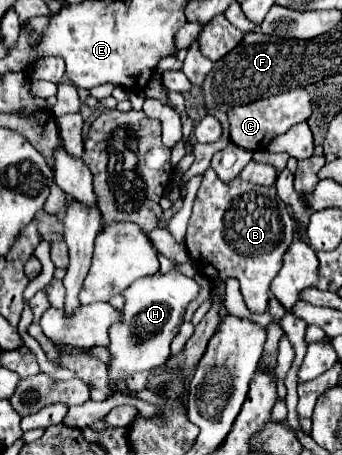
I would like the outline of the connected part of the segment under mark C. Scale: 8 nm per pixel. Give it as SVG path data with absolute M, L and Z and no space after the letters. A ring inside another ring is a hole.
M292 88L272 96L270 100L256 100L252 104L246 106L238 106L232 108L228 112L228 120L230 120L230 138L236 146L256 152L256 150L266 150L266 146L270 144L270 140L278 134L284 134L290 126L308 120L312 114L311 100L308 92L303 88Z

